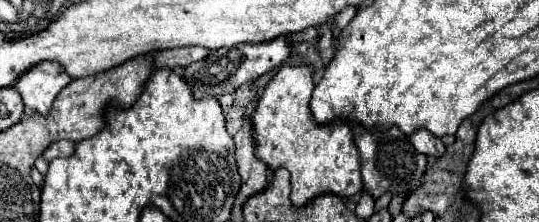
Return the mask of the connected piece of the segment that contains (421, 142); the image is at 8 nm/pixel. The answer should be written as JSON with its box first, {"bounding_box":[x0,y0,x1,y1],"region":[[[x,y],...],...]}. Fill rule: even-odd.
{"bounding_box":[410,131,444,157],"region":[[[416,131],[412,137],[410,137],[410,143],[414,145],[414,149],[418,149],[418,153],[424,153],[424,155],[432,155],[432,157],[442,157],[444,155],[444,143],[432,133],[428,131]]]}

